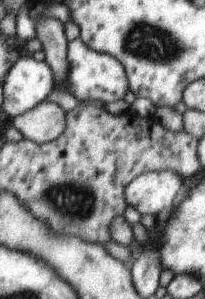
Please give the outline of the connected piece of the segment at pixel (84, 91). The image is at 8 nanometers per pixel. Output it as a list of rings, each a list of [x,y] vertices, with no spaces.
[[[79,37],[67,44],[68,75],[66,75],[65,92],[72,95],[77,101],[92,103],[92,101],[122,100],[128,91],[127,74],[123,64],[114,56],[104,52],[92,51]]]

